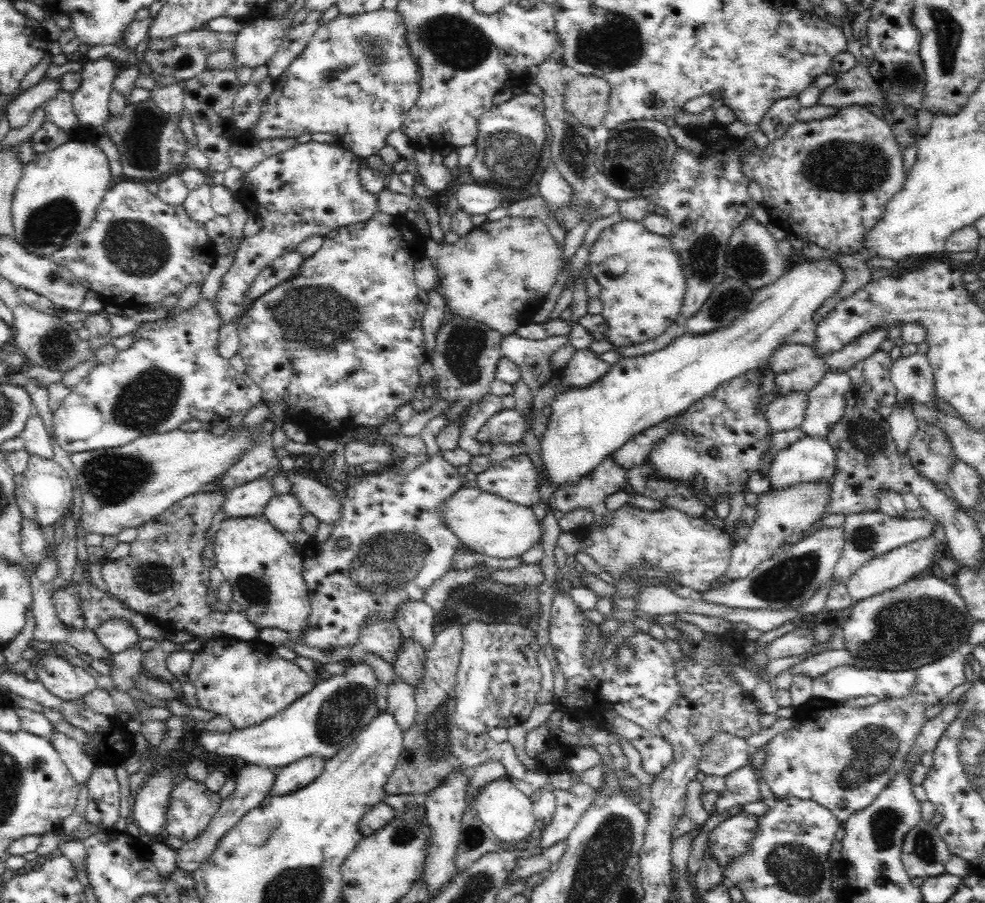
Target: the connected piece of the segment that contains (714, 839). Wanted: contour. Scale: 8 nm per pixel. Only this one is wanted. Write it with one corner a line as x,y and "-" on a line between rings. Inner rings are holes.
744,813
730,816
710,832
708,851
724,869
732,858
742,855
747,847
750,847
756,831
758,831
756,816

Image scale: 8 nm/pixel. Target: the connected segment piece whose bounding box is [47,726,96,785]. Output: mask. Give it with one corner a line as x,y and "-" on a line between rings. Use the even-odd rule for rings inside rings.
55,726
52,728
52,732
50,732
47,740
56,749
58,757
68,767
70,774
73,775
80,785
84,784
90,778
96,762
92,761
84,753
84,749
82,749
75,739
58,731

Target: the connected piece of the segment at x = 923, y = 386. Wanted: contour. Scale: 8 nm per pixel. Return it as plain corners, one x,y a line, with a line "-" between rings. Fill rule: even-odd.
927,354
901,356
893,362
890,370
891,382
900,398
912,399
916,403
928,405
937,400
939,408
952,417
963,419
953,406
937,399
934,389
934,376

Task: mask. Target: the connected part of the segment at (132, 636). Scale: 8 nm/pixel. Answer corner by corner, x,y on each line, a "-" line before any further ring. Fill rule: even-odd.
124,619
107,620
93,631
100,643
112,655
136,646
142,639
138,636
136,627
132,622

